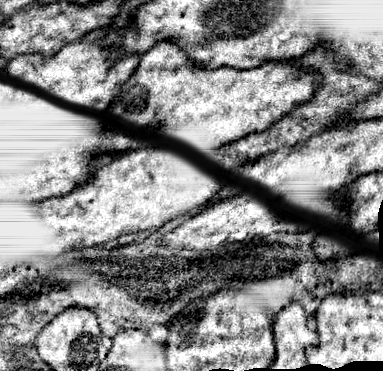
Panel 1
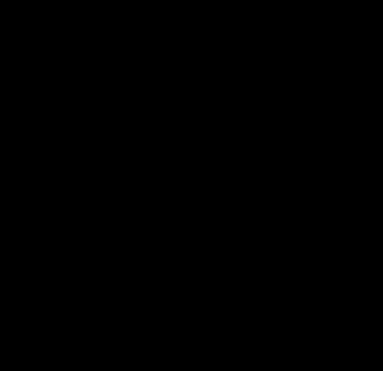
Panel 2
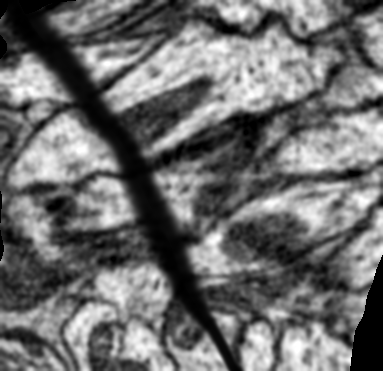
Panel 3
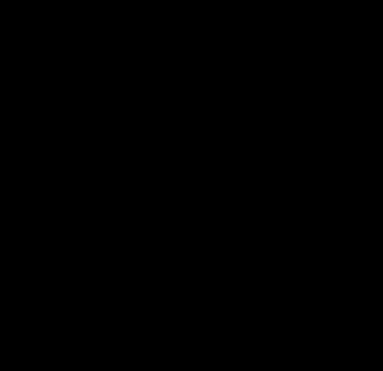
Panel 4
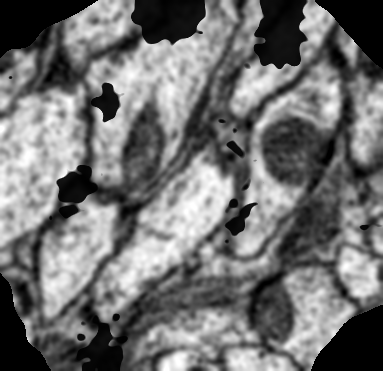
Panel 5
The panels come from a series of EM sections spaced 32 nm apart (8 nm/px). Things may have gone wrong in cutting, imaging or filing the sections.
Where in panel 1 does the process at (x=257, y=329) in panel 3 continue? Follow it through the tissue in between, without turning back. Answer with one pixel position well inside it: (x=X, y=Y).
(x=292, y=337)

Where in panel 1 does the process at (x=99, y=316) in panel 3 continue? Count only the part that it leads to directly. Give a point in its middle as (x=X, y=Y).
(x=73, y=346)

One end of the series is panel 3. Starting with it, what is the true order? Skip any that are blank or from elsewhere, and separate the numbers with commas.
3, 5, 1

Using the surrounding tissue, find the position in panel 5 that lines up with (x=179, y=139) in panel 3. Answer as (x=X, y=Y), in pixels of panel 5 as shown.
(x=178, y=134)

